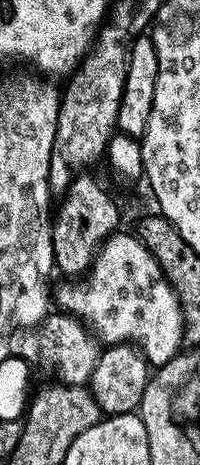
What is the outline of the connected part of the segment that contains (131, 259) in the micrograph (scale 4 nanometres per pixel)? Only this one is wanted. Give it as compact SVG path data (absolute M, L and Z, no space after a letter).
M114 233L109 237L96 256L92 259L92 266L81 279L63 280L57 289L54 289L56 299L63 312L72 314L83 320L84 324L104 345L127 343L135 345L153 368L166 365L175 355L179 355L184 343L184 318L180 312L180 296L176 294L176 288L168 284L164 278L158 261L142 245L135 234L120 235Z

